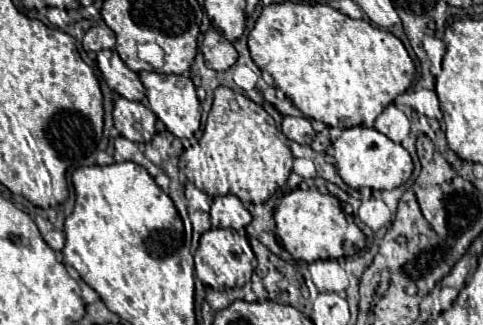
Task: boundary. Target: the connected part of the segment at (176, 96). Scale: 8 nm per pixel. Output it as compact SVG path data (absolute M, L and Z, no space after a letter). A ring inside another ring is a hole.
M141 72L141 82L145 82L145 90L149 108L155 116L165 124L165 128L177 138L191 138L199 130L201 122L201 106L195 94L195 86L189 76L179 74L161 74L161 72Z

